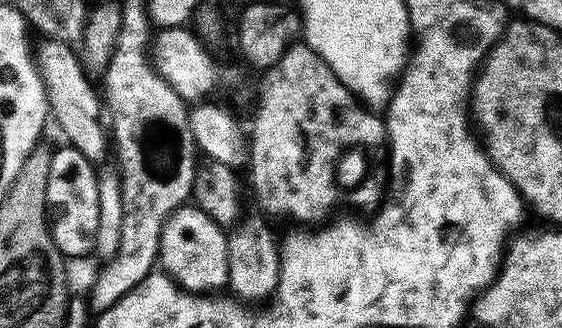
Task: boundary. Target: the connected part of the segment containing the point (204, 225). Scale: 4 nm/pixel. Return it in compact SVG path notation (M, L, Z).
M184 205L167 219L161 233L158 262L162 270L188 293L213 293L218 287L226 288L227 240L224 228L218 227L201 208Z

